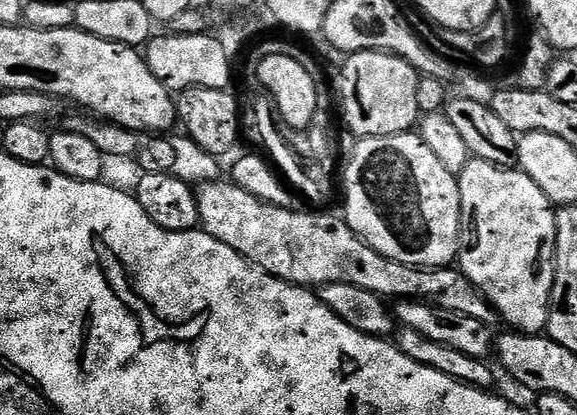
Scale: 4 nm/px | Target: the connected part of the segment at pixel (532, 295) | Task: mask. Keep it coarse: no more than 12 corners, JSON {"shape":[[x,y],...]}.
{"shape":[[522,170],[458,176],[457,266],[507,328],[545,332],[555,204]]}

